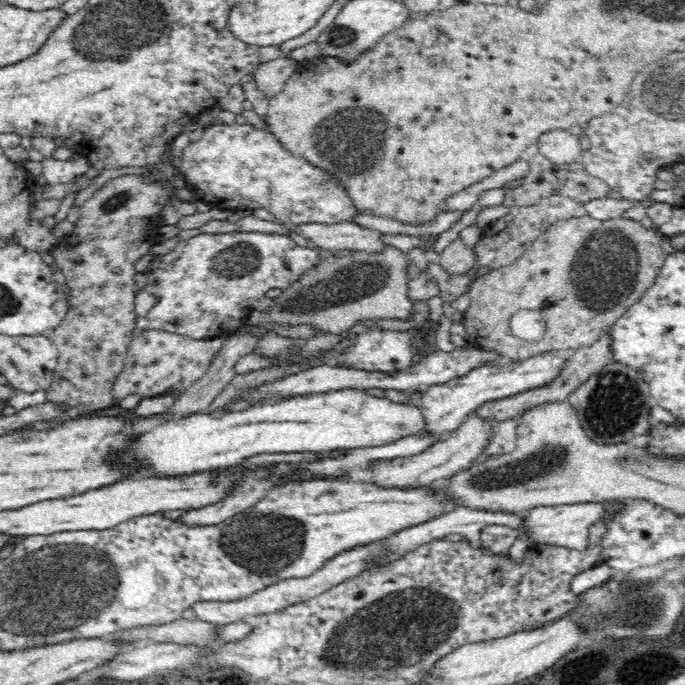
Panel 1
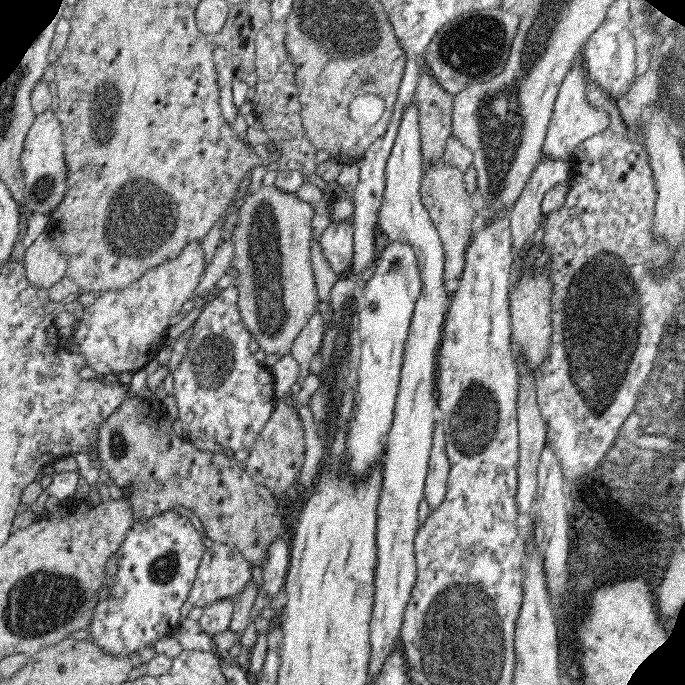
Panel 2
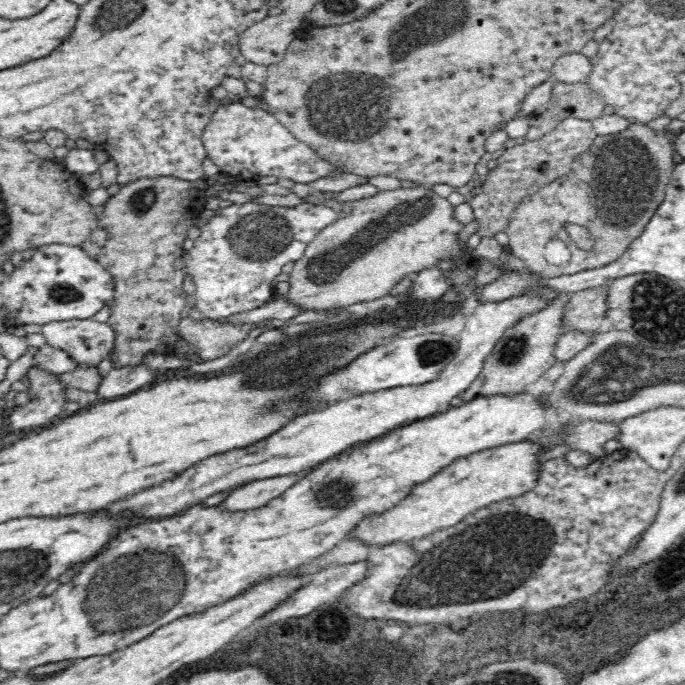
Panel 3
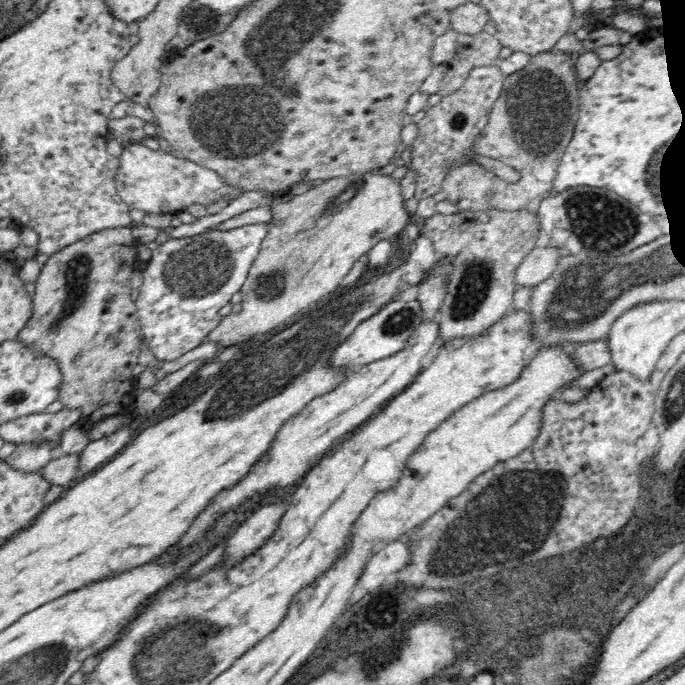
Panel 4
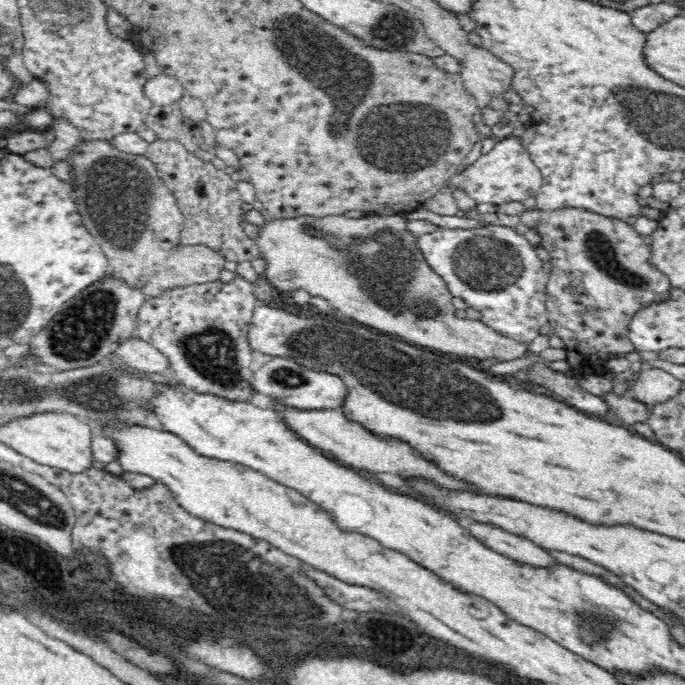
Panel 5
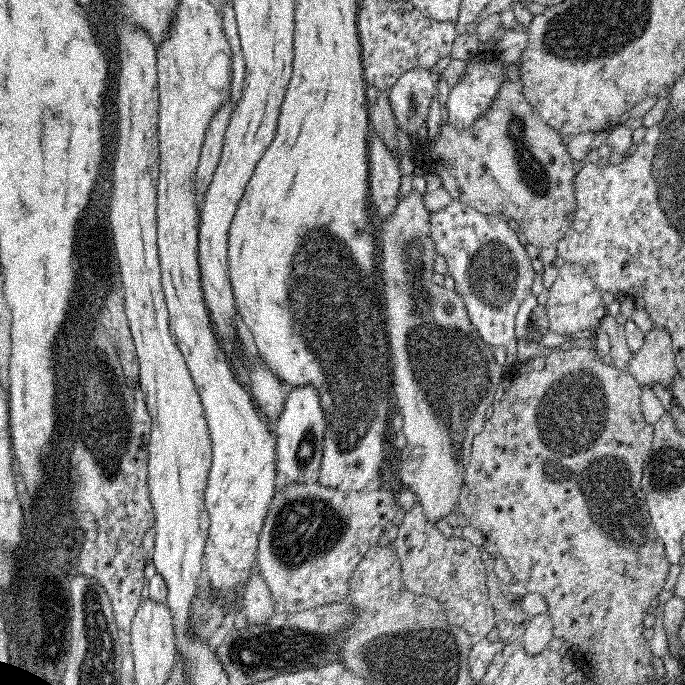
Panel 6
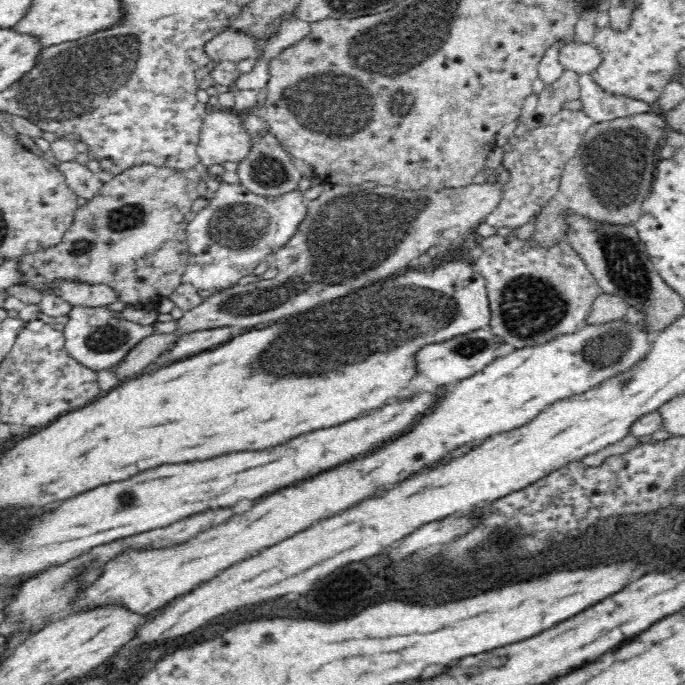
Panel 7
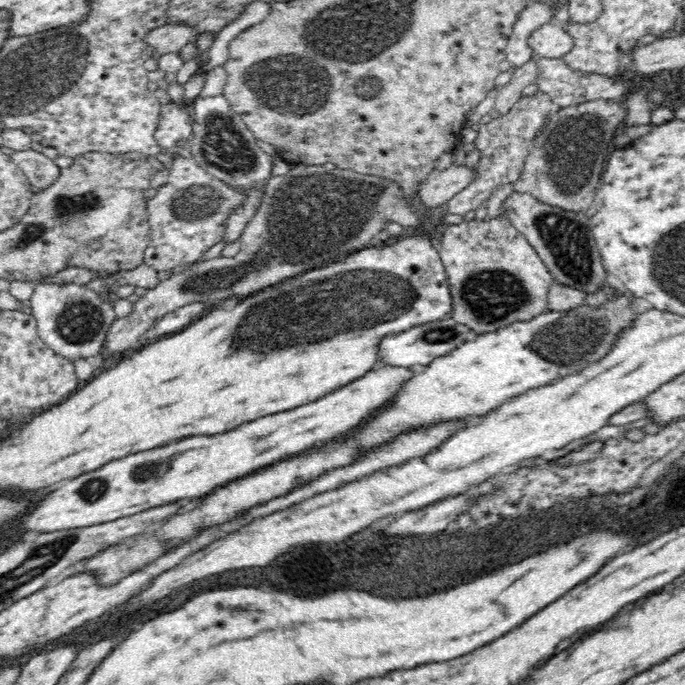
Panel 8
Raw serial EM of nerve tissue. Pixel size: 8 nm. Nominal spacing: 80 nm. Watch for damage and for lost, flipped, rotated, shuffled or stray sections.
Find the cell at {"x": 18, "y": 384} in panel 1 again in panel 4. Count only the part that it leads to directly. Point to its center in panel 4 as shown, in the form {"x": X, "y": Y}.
{"x": 37, "y": 429}

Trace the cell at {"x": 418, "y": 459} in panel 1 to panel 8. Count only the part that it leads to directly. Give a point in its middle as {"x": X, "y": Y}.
{"x": 495, "y": 276}

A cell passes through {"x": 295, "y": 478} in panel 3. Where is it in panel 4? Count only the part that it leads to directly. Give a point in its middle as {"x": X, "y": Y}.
{"x": 258, "y": 529}

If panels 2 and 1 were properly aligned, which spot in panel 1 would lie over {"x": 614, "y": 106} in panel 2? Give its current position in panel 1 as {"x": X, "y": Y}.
{"x": 605, "y": 558}

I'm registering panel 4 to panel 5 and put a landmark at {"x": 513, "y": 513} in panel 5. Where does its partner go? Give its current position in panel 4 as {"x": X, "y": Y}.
{"x": 225, "y": 517}

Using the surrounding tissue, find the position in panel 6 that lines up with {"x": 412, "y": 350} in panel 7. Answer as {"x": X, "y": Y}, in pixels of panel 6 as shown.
{"x": 317, "y": 399}

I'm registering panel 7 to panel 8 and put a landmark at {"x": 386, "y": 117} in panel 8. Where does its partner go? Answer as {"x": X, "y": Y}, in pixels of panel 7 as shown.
{"x": 421, "y": 132}

